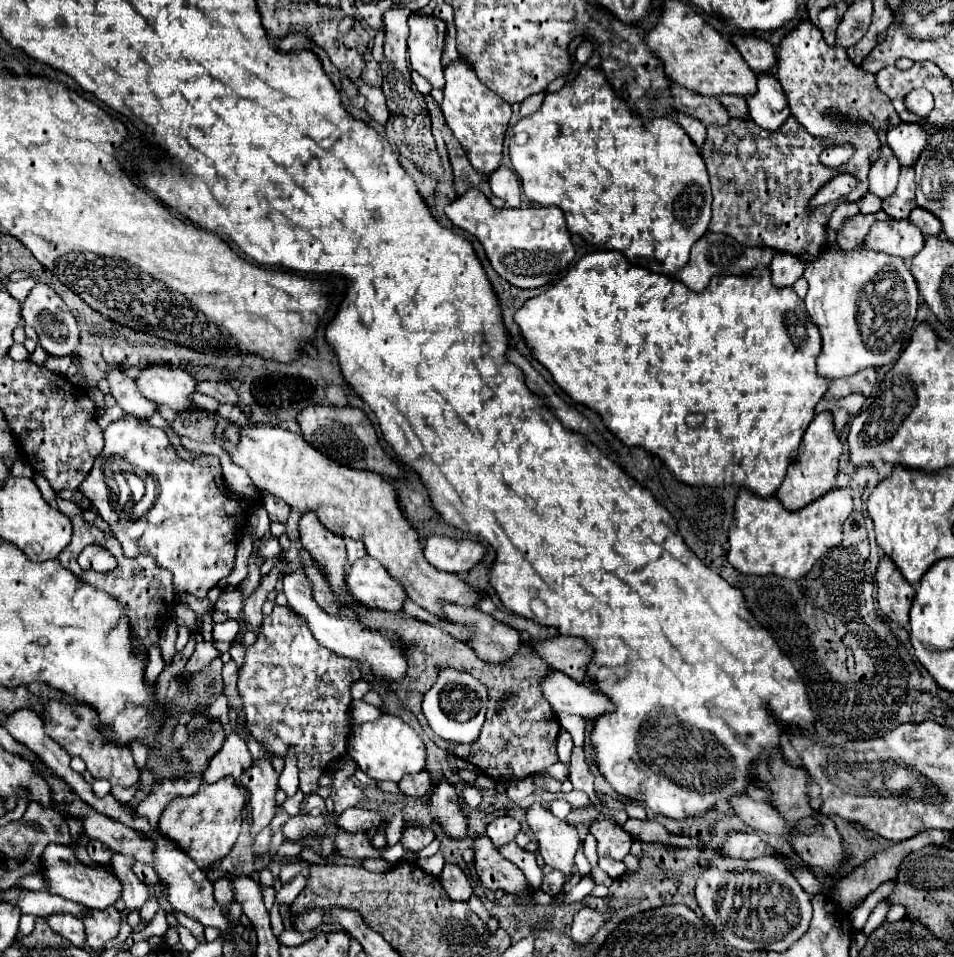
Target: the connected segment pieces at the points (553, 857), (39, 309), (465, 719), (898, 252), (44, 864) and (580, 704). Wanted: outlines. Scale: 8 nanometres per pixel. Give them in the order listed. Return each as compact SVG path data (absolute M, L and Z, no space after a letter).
M538 804L528 808L526 822L536 836L544 862L570 876L574 866L574 854L580 846L580 836L576 828L554 818L548 808Z
M36 284L26 300L22 302L22 322L26 326L32 326L40 336L40 346L52 354L52 356L72 356L78 346L78 326L68 310L68 306L62 302L62 298L48 286L48 284Z
M452 666L438 668L438 680L426 692L424 702L422 702L424 716L428 718L432 730L446 740L462 742L462 744L470 744L476 740L476 736L484 724L486 706L488 706L486 686L472 674L468 674L464 670L456 670Z
M892 220L892 224L874 224L864 246L874 252L912 260L924 248L924 236L908 220Z
M48 844L46 850L42 852L38 870L40 870L42 878L48 884L48 892L58 894L58 896L62 896L66 900L84 904L86 908L104 910L110 904L114 904L120 898L120 894L122 894L122 884L120 884L120 880L116 876L112 876L104 868L82 864L74 856L74 850L70 846L64 846L64 844Z
M548 670L540 678L538 686L542 696L550 702L556 714L568 712L568 714L580 714L584 718L594 720L596 716L600 716L600 712L612 710L612 704L608 704L608 700L604 700L600 692L556 670Z

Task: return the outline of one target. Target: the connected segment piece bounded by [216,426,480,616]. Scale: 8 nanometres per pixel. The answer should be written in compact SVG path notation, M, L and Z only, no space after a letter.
M242 426L236 444L224 434L216 436L216 442L220 442L234 464L248 472L256 488L282 498L292 510L314 510L320 522L334 534L362 540L368 556L376 558L388 574L404 586L408 598L430 614L440 616L440 600L460 606L478 604L480 598L474 588L458 580L454 574L440 572L428 564L422 554L418 532L402 516L394 488L384 476L342 466L314 450L300 434L280 426Z

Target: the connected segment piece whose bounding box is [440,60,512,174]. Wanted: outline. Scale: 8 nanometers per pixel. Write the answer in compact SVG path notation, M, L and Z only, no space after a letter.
M456 60L448 64L444 68L444 78L446 78L444 102L440 106L446 124L452 130L452 134L458 138L462 148L466 150L474 170L478 170L480 174L492 174L500 166L502 140L504 140L506 124L512 116L510 104L500 100L500 96L496 96L490 88L484 88L484 84L476 80L476 74L468 64L464 64L464 60Z

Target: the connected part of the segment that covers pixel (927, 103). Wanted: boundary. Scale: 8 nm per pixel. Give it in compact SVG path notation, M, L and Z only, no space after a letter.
M912 92L906 96L906 108L914 114L918 114L920 118L926 118L932 108L934 108L934 100L930 92Z

